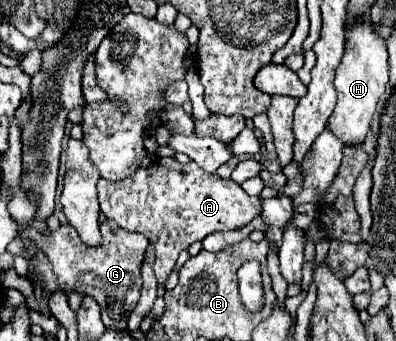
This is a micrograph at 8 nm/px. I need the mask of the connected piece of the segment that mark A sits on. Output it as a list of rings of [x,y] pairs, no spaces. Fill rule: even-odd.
[[[159,158],[148,167],[141,167],[131,176],[117,180],[117,182],[107,182],[101,178],[97,182],[97,192],[99,192],[101,212],[107,218],[115,220],[125,230],[131,230],[131,232],[135,230],[135,232],[145,234],[149,238],[149,242],[153,244],[153,248],[155,248],[153,272],[155,272],[159,286],[165,284],[181,250],[189,248],[197,240],[203,240],[203,236],[207,236],[211,232],[225,232],[225,230],[235,230],[235,228],[245,226],[255,216],[259,216],[259,204],[261,204],[261,198],[247,196],[237,182],[223,180],[216,173],[205,172],[195,162],[179,164],[173,158]]]

